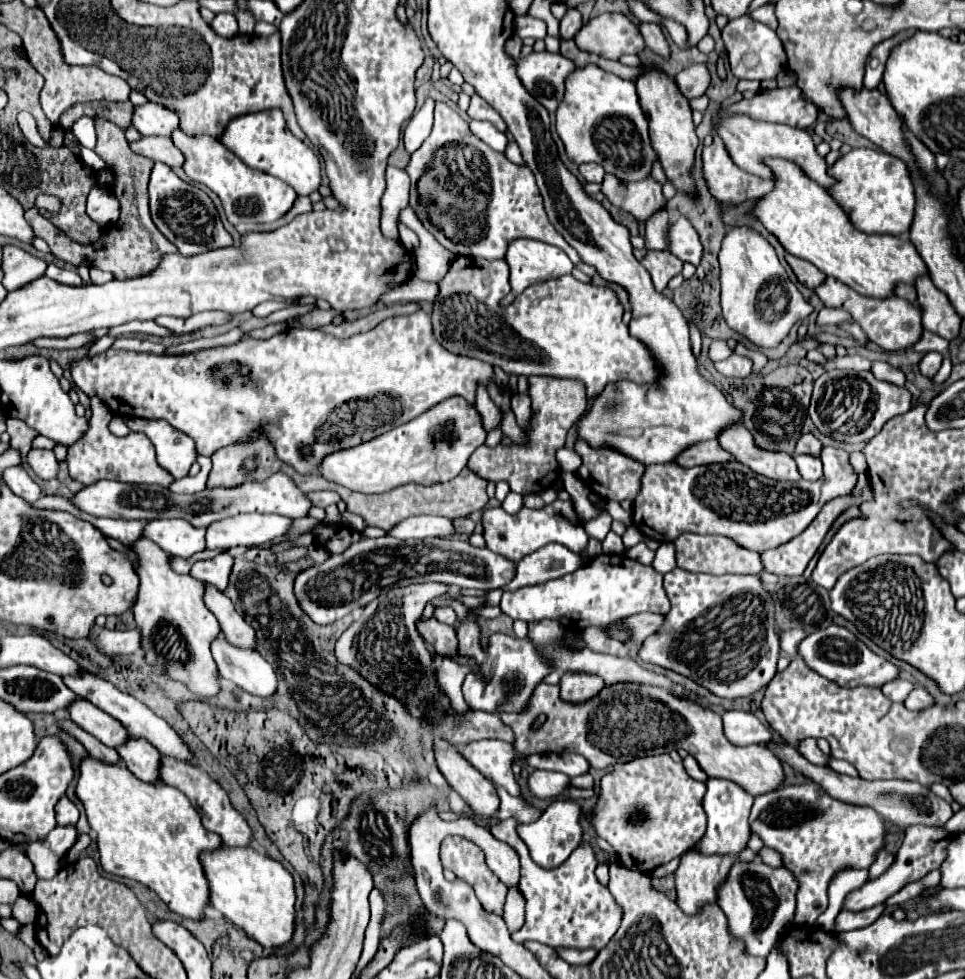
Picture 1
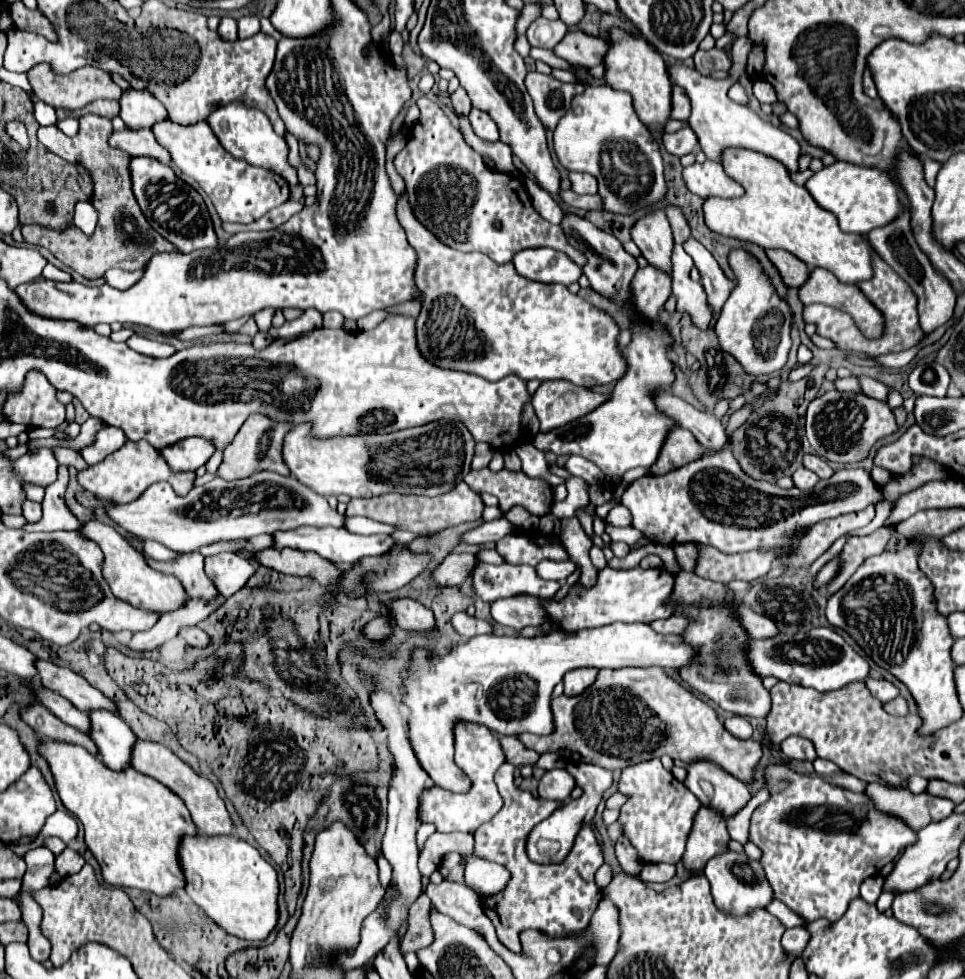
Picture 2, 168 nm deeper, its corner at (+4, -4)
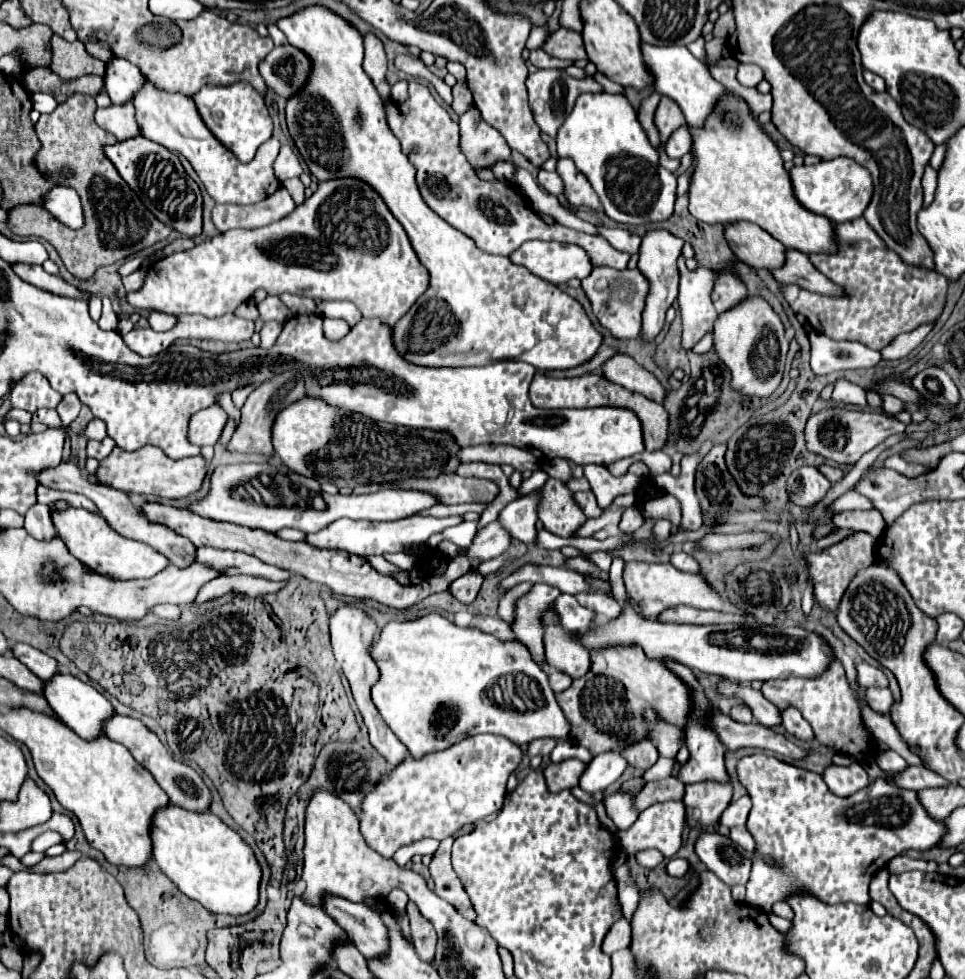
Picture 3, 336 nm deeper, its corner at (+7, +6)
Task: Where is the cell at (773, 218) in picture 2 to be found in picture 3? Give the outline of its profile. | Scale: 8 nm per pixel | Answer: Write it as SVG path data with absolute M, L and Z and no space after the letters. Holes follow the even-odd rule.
M727 92L727 96L721 96L715 102L715 108L711 110L711 116L707 116L703 128L691 128L691 126L687 128L693 136L693 144L691 144L693 174L691 174L687 196L689 196L689 212L697 220L707 224L733 224L739 220L747 220L761 226L765 232L777 238L785 248L793 248L803 254L835 250L833 222L823 220L823 216L805 210L795 200L793 186L789 182L789 172L783 168L783 160L779 156L777 144L765 134L765 130L753 116L749 104L741 96Z

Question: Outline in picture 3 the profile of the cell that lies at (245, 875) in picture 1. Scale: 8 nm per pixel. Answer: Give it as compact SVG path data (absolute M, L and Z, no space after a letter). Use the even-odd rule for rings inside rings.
M167 804L153 816L151 856L159 870L191 900L201 902L215 914L247 914L259 902L261 868L253 850L241 836L223 824L215 814L189 812L175 804Z

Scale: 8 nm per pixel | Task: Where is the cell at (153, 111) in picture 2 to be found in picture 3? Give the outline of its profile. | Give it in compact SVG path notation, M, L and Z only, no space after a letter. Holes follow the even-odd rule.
M115 56L111 62L107 62L107 76L103 76L105 92L113 104L125 104L143 86L143 78L145 76L139 72L139 68L135 68L135 64Z

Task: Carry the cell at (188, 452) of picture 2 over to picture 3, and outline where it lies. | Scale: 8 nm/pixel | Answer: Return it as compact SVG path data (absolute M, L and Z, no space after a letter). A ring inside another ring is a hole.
M213 404L211 408L199 410L189 422L191 444L215 446L217 440L221 438L221 432L223 432L227 420L229 420L229 416L219 404Z

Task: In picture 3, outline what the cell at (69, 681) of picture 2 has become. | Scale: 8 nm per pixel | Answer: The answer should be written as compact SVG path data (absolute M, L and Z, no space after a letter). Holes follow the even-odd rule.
M21 642L13 644L11 646L11 654L15 654L15 658L21 664L25 664L41 680L49 680L55 672L59 672L57 662L51 656L43 654L41 650L37 650L37 648L29 646L29 644L21 644Z

